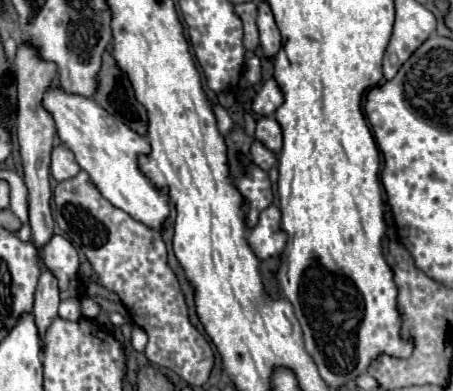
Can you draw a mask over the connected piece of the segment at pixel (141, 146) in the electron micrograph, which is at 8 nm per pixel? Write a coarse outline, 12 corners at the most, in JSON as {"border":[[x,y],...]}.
{"border":[[48,89],[62,143],[98,191],[162,233],[168,187],[138,167],[148,139],[96,101]]}

